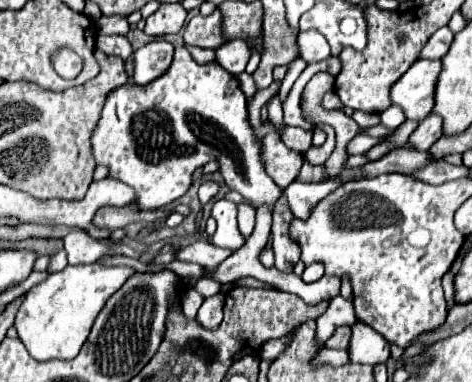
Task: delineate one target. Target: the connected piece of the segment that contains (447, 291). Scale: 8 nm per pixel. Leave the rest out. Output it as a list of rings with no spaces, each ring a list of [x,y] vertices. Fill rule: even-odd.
[[[451,270],[443,276],[442,287],[444,290],[445,300],[447,302],[447,310],[449,311],[455,304],[453,302],[453,274]]]

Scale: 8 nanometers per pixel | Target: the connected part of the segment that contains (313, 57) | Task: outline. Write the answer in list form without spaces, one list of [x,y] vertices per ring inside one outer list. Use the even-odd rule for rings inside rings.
[[[317,30],[301,32],[297,36],[297,50],[299,50],[299,58],[303,58],[307,64],[321,62],[321,60],[331,56],[325,36],[321,32],[317,32]]]

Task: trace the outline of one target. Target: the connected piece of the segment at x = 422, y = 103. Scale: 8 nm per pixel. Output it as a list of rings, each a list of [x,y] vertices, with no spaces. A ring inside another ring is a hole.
[[[417,60],[393,86],[391,104],[399,106],[405,120],[421,122],[431,114],[435,78],[441,70],[439,60]]]

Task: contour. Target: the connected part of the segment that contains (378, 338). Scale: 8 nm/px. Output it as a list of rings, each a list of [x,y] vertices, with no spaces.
[[[353,324],[351,326],[351,340],[347,348],[349,360],[355,364],[379,364],[387,362],[389,346],[387,340],[367,324]]]

